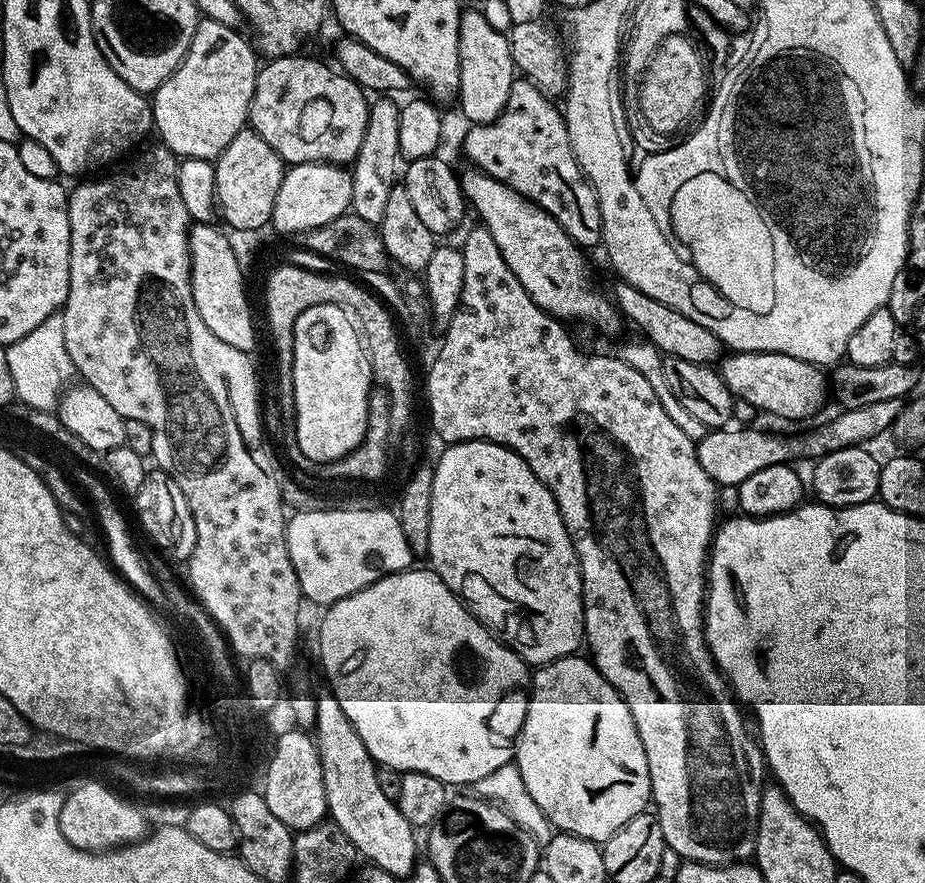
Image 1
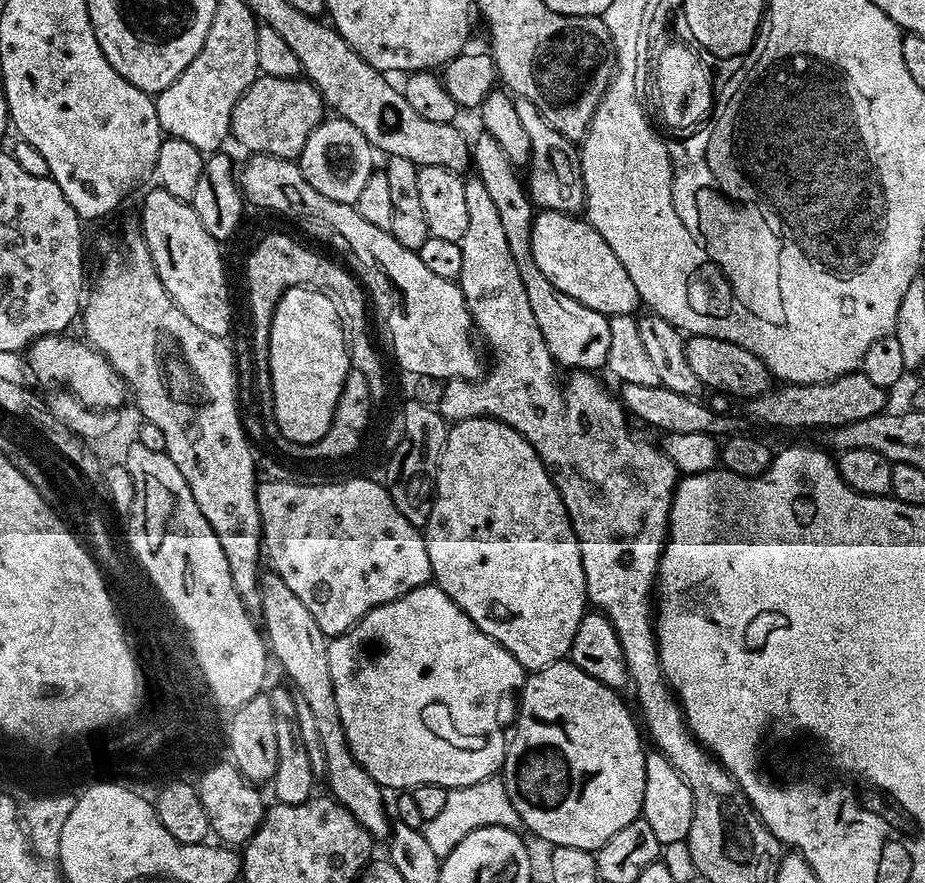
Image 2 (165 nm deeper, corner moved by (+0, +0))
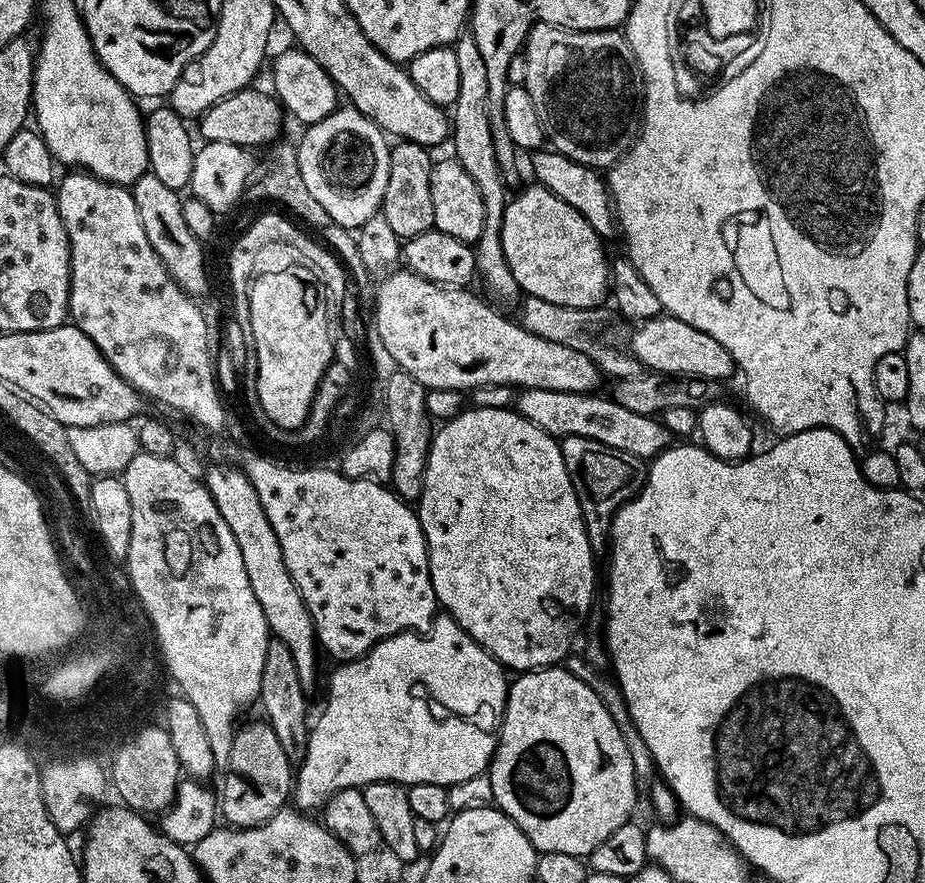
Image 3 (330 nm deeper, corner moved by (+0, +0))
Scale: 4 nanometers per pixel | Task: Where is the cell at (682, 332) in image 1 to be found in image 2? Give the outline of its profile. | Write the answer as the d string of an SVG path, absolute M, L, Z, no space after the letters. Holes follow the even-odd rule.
M537 211L532 222L532 248L534 261L542 270L542 274L558 290L568 294L570 298L576 299L583 306L588 306L606 317L632 316L635 308L641 307L640 295L634 282L630 282L630 274L626 274L626 266L622 266L622 262L618 262L618 258L614 254L614 250L610 250L606 238L602 238L602 234L598 234L598 230L594 230L587 219L566 212Z

